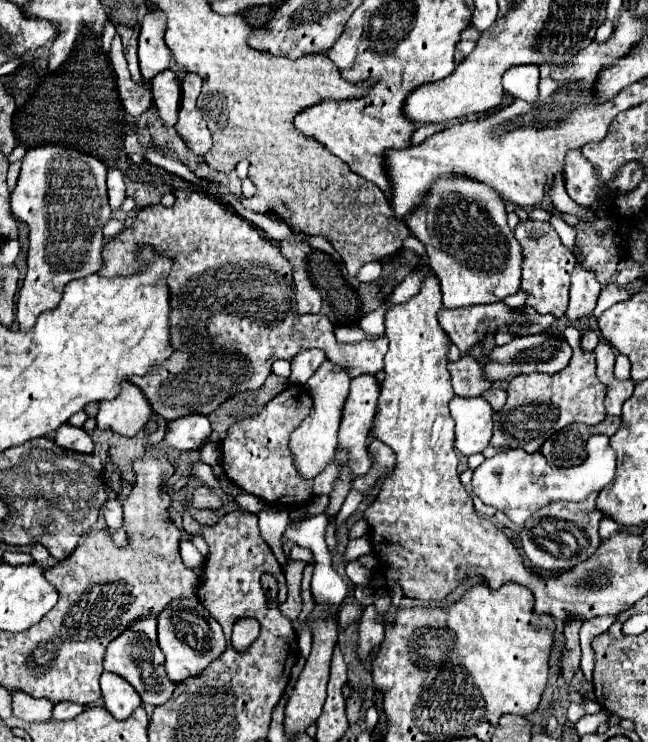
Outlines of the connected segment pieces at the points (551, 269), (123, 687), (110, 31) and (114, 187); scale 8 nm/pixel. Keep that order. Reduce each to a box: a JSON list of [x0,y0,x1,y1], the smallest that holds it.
[[514,220,576,318],[100,672,142,720],[101,20,116,54],[108,168,126,212]]

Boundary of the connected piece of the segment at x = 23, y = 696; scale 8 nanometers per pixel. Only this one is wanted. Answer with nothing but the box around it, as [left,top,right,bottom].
[12,692,54,722]

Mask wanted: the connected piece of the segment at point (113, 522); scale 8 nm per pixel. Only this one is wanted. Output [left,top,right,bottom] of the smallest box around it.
[104,500,123,528]

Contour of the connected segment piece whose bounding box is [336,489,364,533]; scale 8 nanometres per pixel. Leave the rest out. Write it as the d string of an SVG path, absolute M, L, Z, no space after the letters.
M352 489L349 491L342 505L342 508L340 509L340 512L338 513L336 518L336 533L346 522L346 520L351 516L351 514L357 509L363 498L363 492L358 492Z

